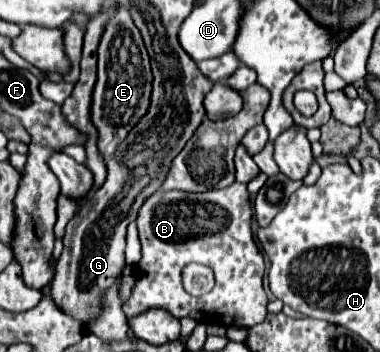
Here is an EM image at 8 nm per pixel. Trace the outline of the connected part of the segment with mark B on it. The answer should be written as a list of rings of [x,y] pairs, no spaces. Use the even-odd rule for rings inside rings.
[[[235,182],[229,188],[223,190],[209,190],[201,194],[193,192],[155,192],[145,200],[145,204],[139,210],[137,216],[137,228],[139,238],[143,246],[143,258],[137,266],[137,284],[133,288],[131,298],[125,302],[123,312],[129,314],[129,318],[139,316],[141,312],[147,312],[149,308],[163,308],[175,318],[191,316],[197,322],[207,324],[223,324],[223,326],[239,326],[239,328],[251,328],[253,324],[259,324],[267,316],[267,294],[263,290],[263,274],[265,274],[265,258],[263,252],[251,232],[251,204],[249,204],[249,192],[247,186]],[[189,262],[199,262],[215,272],[215,288],[209,292],[209,296],[195,298],[185,292],[183,288],[183,276],[181,270]]]

